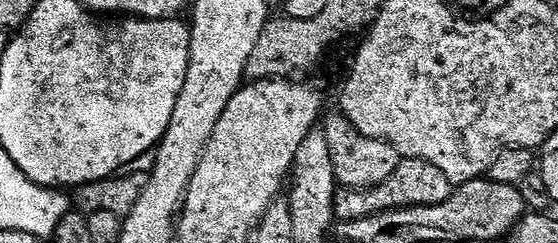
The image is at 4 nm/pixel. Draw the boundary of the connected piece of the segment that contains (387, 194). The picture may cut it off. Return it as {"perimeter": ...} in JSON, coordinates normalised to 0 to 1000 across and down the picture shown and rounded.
{"perimeter":[[[717,654],[711,700],[690,749],[672,774],[656,782],[608,782],[600,794],[600,901],[640,905],[683,881],[697,856],[740,856],[747,848],[776,848],[783,831],[797,831],[808,811],[812,761],[776,667],[760,658]]]}

